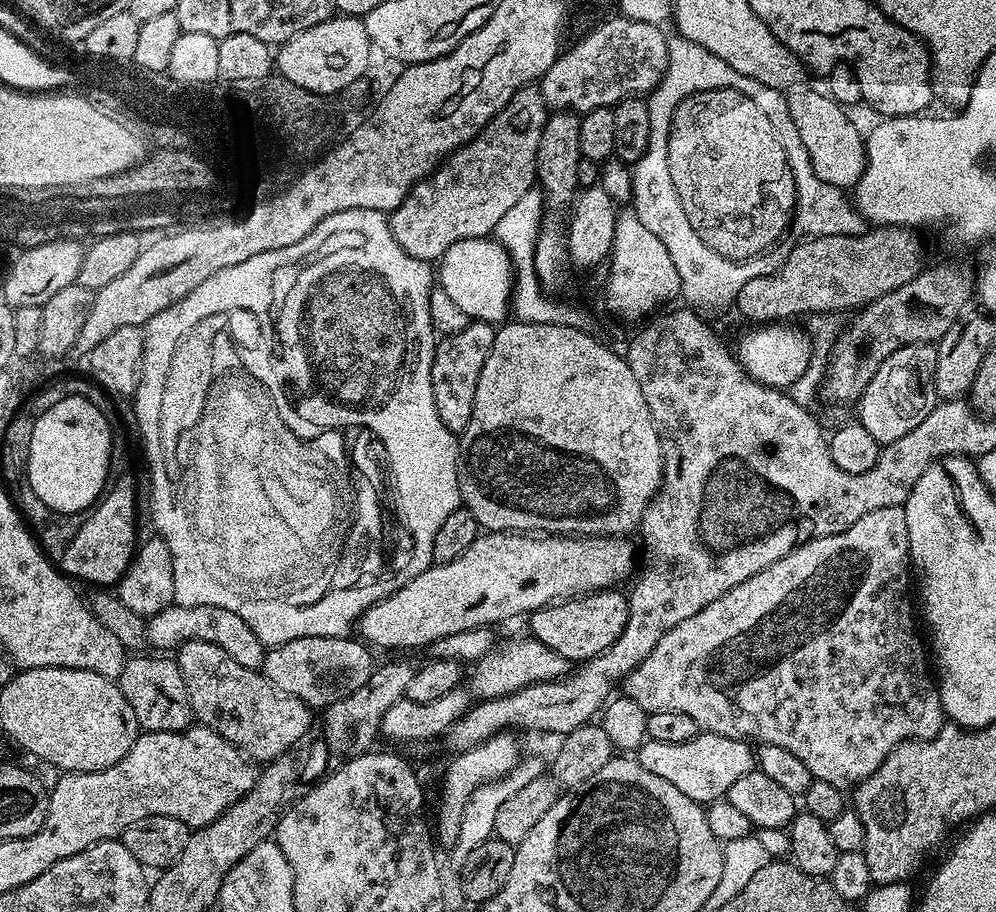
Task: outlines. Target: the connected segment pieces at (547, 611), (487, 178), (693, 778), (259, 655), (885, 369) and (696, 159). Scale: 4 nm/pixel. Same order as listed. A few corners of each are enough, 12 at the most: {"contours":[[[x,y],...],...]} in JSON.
{"contours":[[[590,592],[531,613],[530,635],[570,662],[622,634],[628,596]],[[518,89],[390,214],[436,262],[537,183],[550,109]],[[645,739],[643,768],[705,806],[753,771],[749,741]],[[220,602],[147,617],[146,640],[175,650],[191,640],[263,665],[266,645]],[[907,344],[878,366],[858,423],[879,445],[937,403],[935,347]],[[733,88],[678,102],[670,179],[728,260],[769,251],[796,187]]]}

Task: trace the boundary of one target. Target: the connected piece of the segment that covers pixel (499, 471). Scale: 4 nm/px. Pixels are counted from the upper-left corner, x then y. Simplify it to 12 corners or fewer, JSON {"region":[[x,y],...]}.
{"region":[[504,322],[458,436],[489,532],[635,533],[664,459],[627,359]]}

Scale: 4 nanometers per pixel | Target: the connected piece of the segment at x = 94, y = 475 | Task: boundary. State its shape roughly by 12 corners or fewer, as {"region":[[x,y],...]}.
{"region":[[80,396],[33,422],[27,487],[61,514],[100,500],[111,426]]}

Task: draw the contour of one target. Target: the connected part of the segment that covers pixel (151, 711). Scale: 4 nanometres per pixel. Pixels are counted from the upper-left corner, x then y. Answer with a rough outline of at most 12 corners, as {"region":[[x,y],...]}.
{"region":[[164,654],[125,659],[119,686],[145,732],[193,727],[188,687]]}

